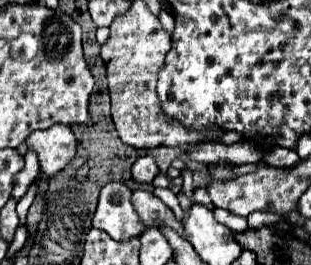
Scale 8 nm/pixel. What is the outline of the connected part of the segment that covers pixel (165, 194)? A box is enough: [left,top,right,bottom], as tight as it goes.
[153,187,183,219]

